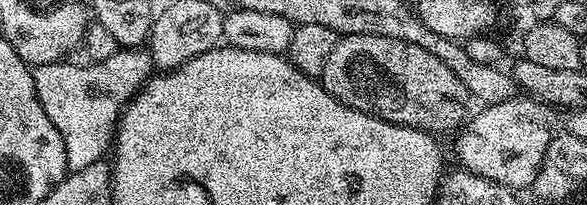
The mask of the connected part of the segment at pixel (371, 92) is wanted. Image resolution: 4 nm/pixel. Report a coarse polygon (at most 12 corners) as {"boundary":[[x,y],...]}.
{"boundary":[[339,36],[320,84],[344,107],[431,135],[466,84],[432,51]]}

